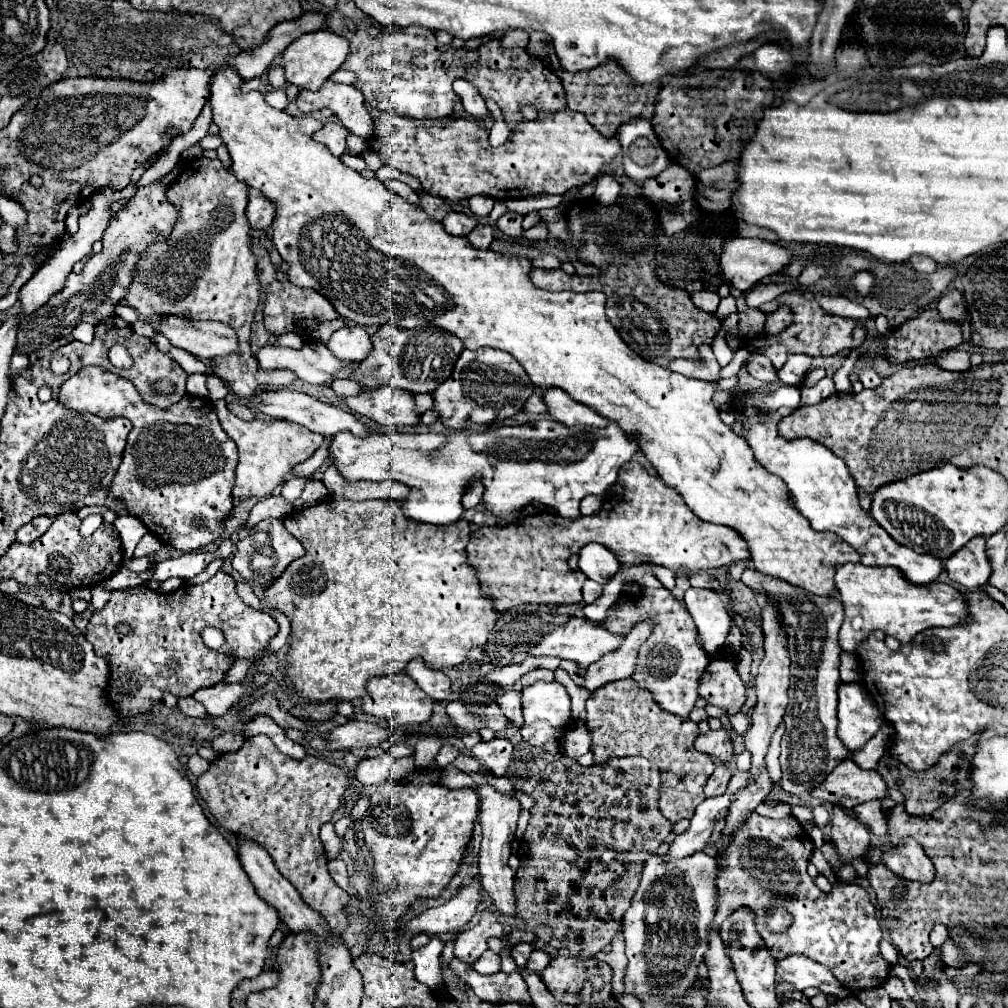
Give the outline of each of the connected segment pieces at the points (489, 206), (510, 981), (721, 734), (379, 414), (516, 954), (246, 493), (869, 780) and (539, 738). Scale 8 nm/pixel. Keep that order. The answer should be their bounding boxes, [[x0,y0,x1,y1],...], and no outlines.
[[469,195,495,217],[448,959,532,1005],[694,729,734,763],[346,387,422,426],[510,943,534,969],[214,401,324,499],[812,759,886,809],[520,683,570,753]]

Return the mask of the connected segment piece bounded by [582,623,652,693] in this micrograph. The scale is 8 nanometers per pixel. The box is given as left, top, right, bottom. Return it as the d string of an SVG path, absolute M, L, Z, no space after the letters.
M640 623L636 625L624 639L624 643L604 655L602 659L598 659L596 663L592 663L586 673L584 673L584 683L582 687L588 689L590 693L612 683L612 681L620 681L632 675L634 665L636 665L636 655L638 655L638 647L648 639L648 635L652 633L652 625L650 623Z

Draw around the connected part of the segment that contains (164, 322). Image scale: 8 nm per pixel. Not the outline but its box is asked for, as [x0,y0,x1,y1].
[158,317,238,359]

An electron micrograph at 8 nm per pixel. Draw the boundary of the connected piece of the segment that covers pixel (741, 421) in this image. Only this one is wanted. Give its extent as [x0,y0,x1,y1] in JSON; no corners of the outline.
[732,391,944,585]

